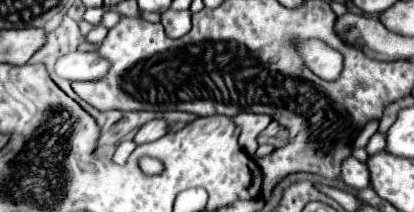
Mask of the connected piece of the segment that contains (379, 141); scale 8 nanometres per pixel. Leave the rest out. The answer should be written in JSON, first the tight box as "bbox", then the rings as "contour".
{"bbox":[365,132,385,156],"contour":[[[377,132],[377,134],[369,140],[369,144],[367,144],[367,148],[365,148],[365,150],[367,150],[367,154],[369,154],[369,156],[383,152],[383,150],[385,150],[385,136]]]}

